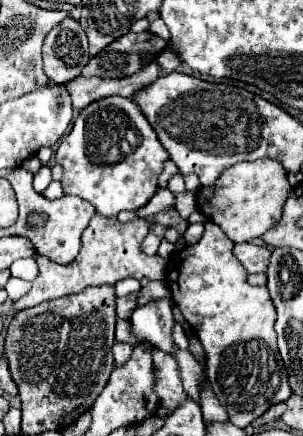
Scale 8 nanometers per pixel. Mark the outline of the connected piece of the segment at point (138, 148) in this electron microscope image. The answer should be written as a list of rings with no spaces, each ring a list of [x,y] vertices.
[[[120,96],[102,98],[100,102],[92,102],[92,106],[86,106],[76,118],[70,134],[56,150],[56,162],[64,168],[64,176],[60,182],[64,194],[74,194],[82,200],[88,200],[100,216],[116,216],[122,210],[138,210],[146,206],[146,202],[158,190],[158,176],[162,174],[164,162],[168,158],[168,150],[160,144],[156,132],[152,130],[140,108],[130,98]]]

